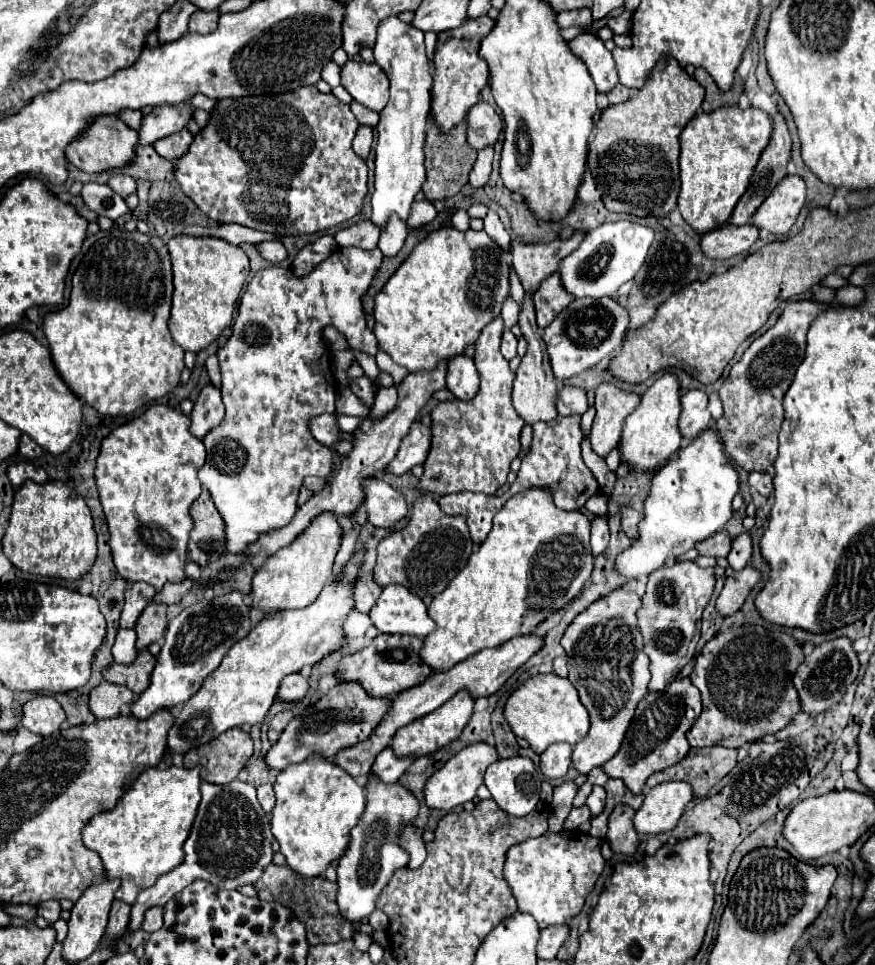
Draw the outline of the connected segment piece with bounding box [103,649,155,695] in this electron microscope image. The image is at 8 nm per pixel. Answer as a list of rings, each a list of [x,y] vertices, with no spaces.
[[[143,649],[139,651],[137,659],[131,665],[111,665],[109,669],[103,671],[103,677],[109,683],[117,683],[117,685],[127,685],[133,693],[143,693],[149,687],[149,677],[151,671],[155,667],[155,657]]]

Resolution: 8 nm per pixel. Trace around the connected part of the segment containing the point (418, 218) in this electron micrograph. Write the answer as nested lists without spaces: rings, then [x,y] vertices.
[[[425,199],[425,201],[415,201],[415,203],[413,203],[413,211],[411,211],[409,219],[407,219],[407,225],[409,225],[411,229],[423,227],[423,225],[427,225],[429,221],[433,221],[435,215],[437,215],[437,209],[433,207],[431,201],[427,201],[427,199]]]

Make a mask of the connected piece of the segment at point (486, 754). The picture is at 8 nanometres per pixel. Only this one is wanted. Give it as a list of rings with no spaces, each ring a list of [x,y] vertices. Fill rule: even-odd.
[[[473,743],[459,751],[455,757],[451,757],[439,771],[435,771],[429,781],[425,783],[425,803],[429,809],[443,809],[451,811],[457,805],[463,805],[467,801],[473,801],[477,787],[483,783],[485,769],[499,759],[497,749],[487,745],[487,743]]]

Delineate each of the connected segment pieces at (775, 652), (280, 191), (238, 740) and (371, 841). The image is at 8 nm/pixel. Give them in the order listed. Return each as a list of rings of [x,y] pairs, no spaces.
[[[733,625],[717,633],[697,655],[691,673],[693,685],[701,691],[703,711],[695,719],[693,727],[687,731],[687,741],[691,747],[739,747],[757,741],[763,735],[773,735],[799,713],[799,699],[793,687],[793,671],[803,663],[803,651],[797,641],[781,631],[767,631],[761,625]]]
[[[313,85],[311,87],[299,87],[297,91],[289,91],[289,93],[281,93],[281,95],[223,99],[211,111],[211,119],[209,119],[207,127],[201,129],[201,133],[195,137],[189,153],[185,153],[181,159],[175,161],[175,179],[181,185],[181,189],[185,191],[185,195],[189,195],[197,203],[197,207],[217,223],[239,223],[239,225],[253,227],[253,229],[267,231],[267,233],[275,233],[275,235],[301,235],[301,233],[325,231],[329,227],[335,227],[335,225],[355,217],[361,211],[363,197],[367,195],[367,165],[351,149],[351,141],[357,133],[357,127],[359,127],[359,123],[357,123],[355,115],[351,113],[349,105],[341,103],[331,93],[327,93],[327,95],[321,93]]]
[[[233,729],[225,731],[221,739],[213,739],[209,747],[201,747],[201,751],[185,755],[183,767],[201,765],[203,781],[225,785],[237,777],[237,773],[247,765],[251,755],[253,755],[253,741],[249,733],[245,733],[243,729],[241,731]]]
[[[367,779],[367,809],[361,817],[361,823],[353,827],[353,843],[349,843],[349,851],[339,861],[337,867],[337,905],[343,919],[349,923],[359,923],[369,917],[371,911],[375,911],[375,901],[379,891],[383,891],[387,879],[397,871],[399,867],[407,865],[407,855],[399,847],[401,831],[411,825],[411,821],[417,817],[419,803],[405,787],[399,783],[385,785],[385,783],[373,783],[373,779]]]

